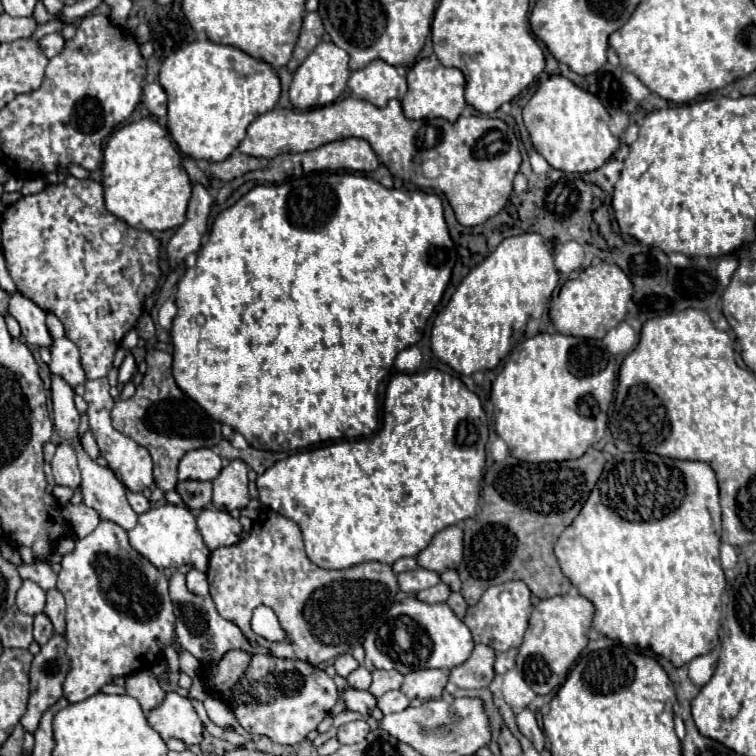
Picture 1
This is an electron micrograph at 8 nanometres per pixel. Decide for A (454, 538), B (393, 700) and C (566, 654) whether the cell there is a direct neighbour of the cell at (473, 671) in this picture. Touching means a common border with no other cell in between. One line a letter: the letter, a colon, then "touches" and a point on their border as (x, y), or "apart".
A: apart
B: apart
C: apart

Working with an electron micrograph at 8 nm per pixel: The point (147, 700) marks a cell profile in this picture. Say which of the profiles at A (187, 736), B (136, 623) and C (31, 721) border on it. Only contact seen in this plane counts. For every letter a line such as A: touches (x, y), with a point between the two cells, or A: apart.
A: touches (159, 705)
B: touches (137, 670)
C: apart

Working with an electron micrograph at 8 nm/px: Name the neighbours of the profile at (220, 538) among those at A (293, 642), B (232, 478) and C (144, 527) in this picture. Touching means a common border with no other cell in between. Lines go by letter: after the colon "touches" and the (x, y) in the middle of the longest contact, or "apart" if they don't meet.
A: touches (225, 546)
B: touches (220, 509)
C: touches (201, 534)

